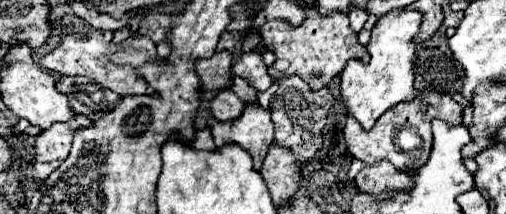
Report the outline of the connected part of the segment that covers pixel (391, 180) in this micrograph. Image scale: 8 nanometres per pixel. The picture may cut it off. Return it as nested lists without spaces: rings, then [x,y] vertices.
[[[377,161],[373,165],[365,165],[359,171],[355,185],[363,193],[381,193],[387,189],[405,191],[405,187],[409,187],[409,177],[395,169],[389,161]]]

